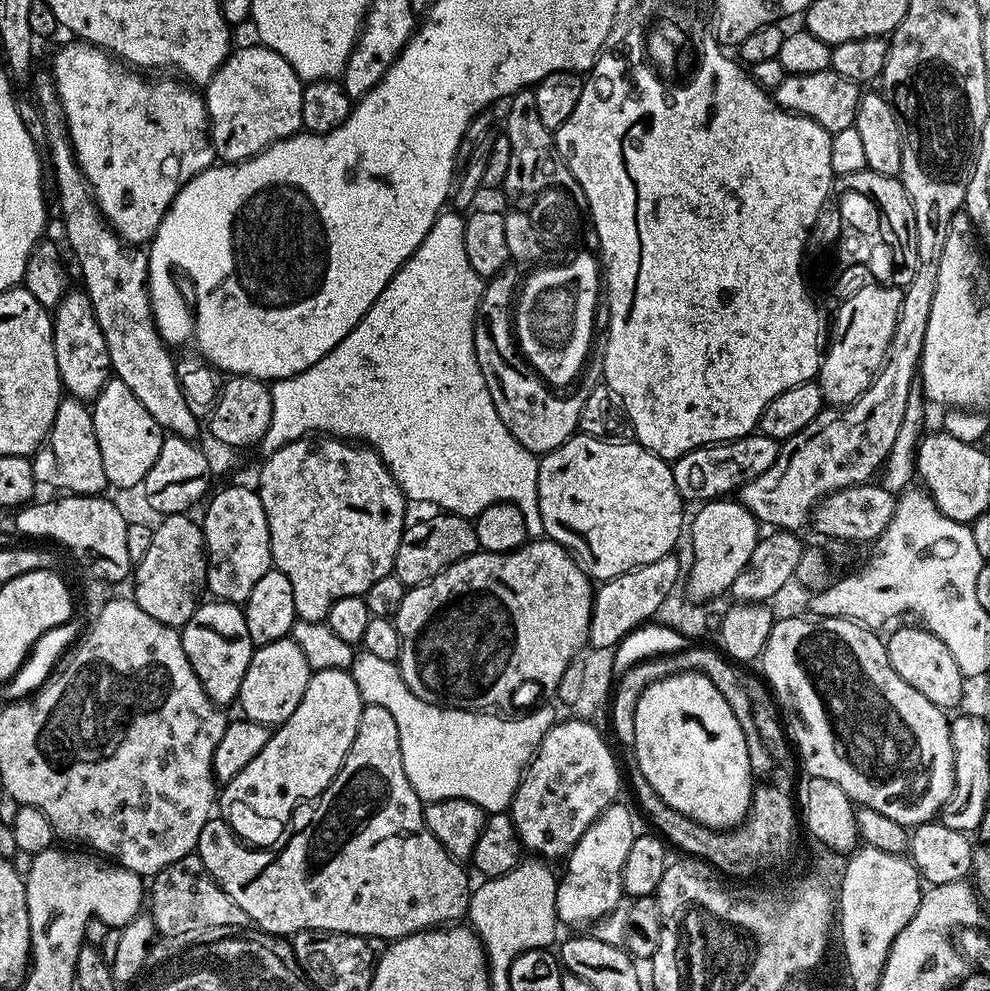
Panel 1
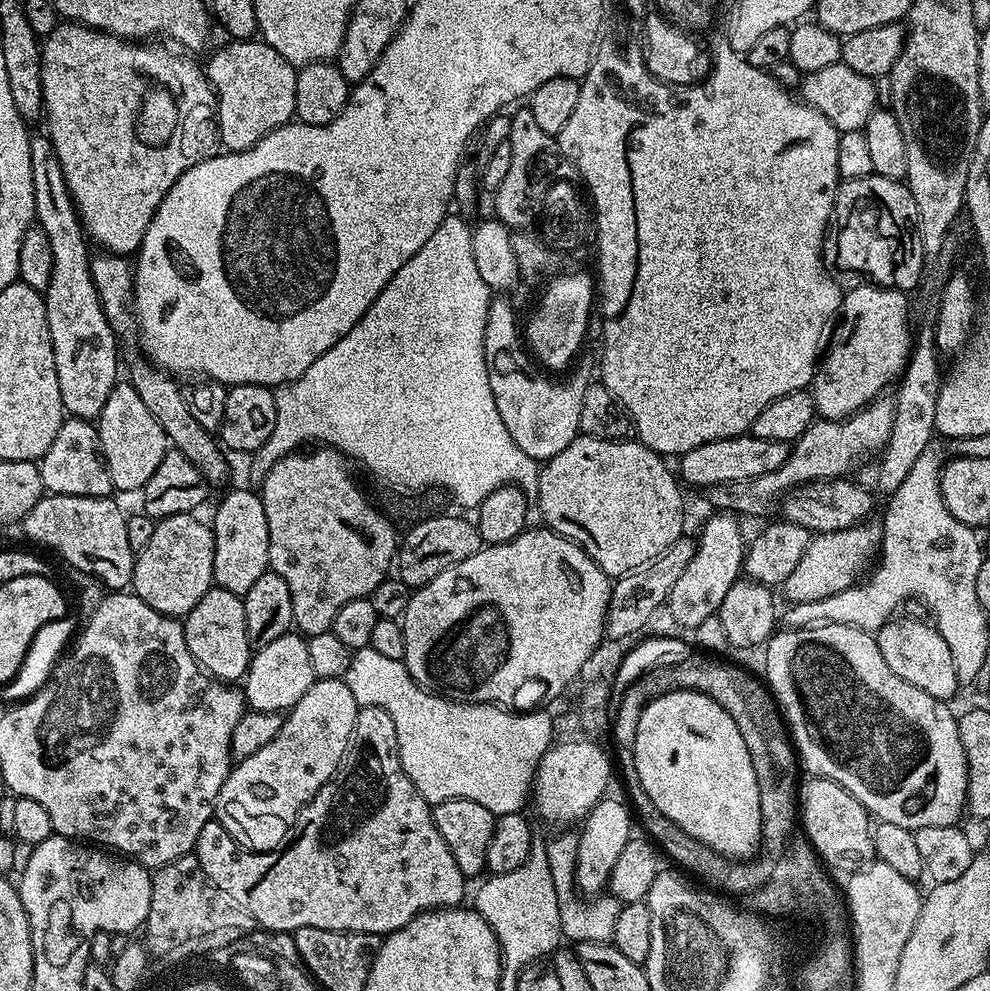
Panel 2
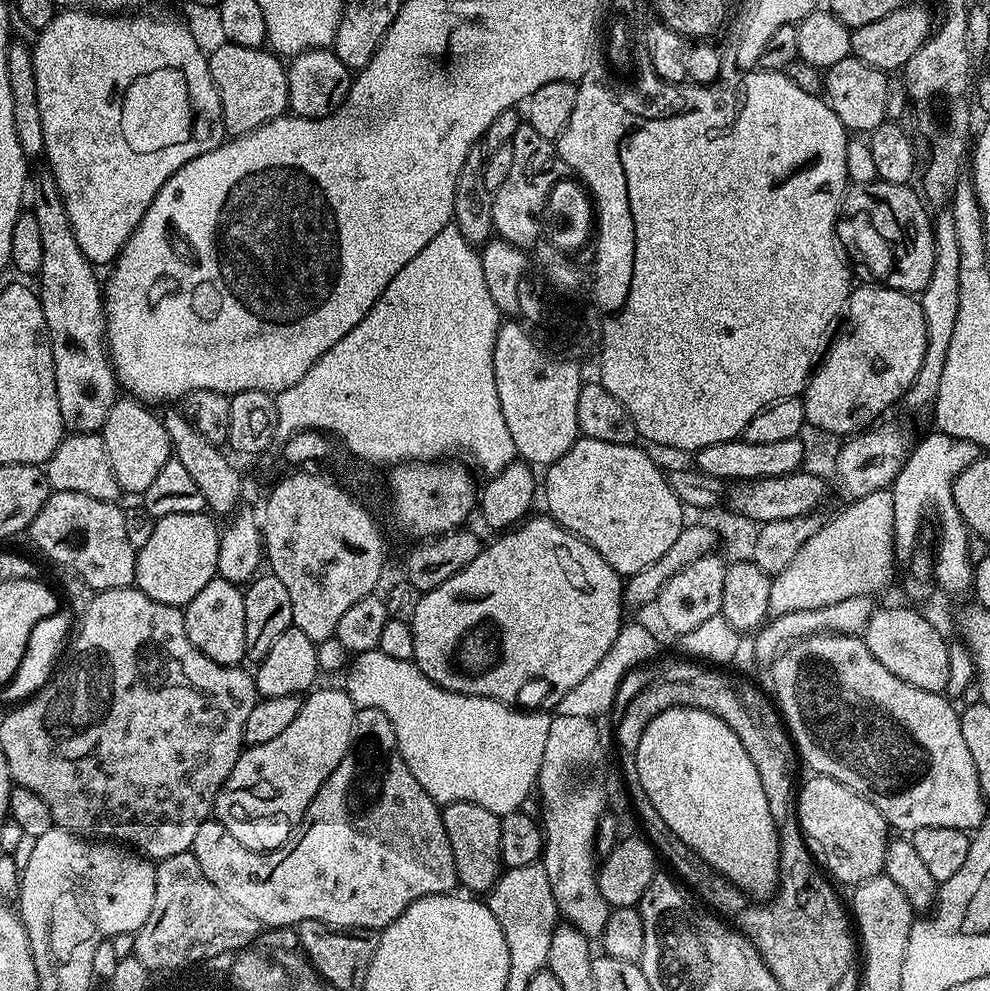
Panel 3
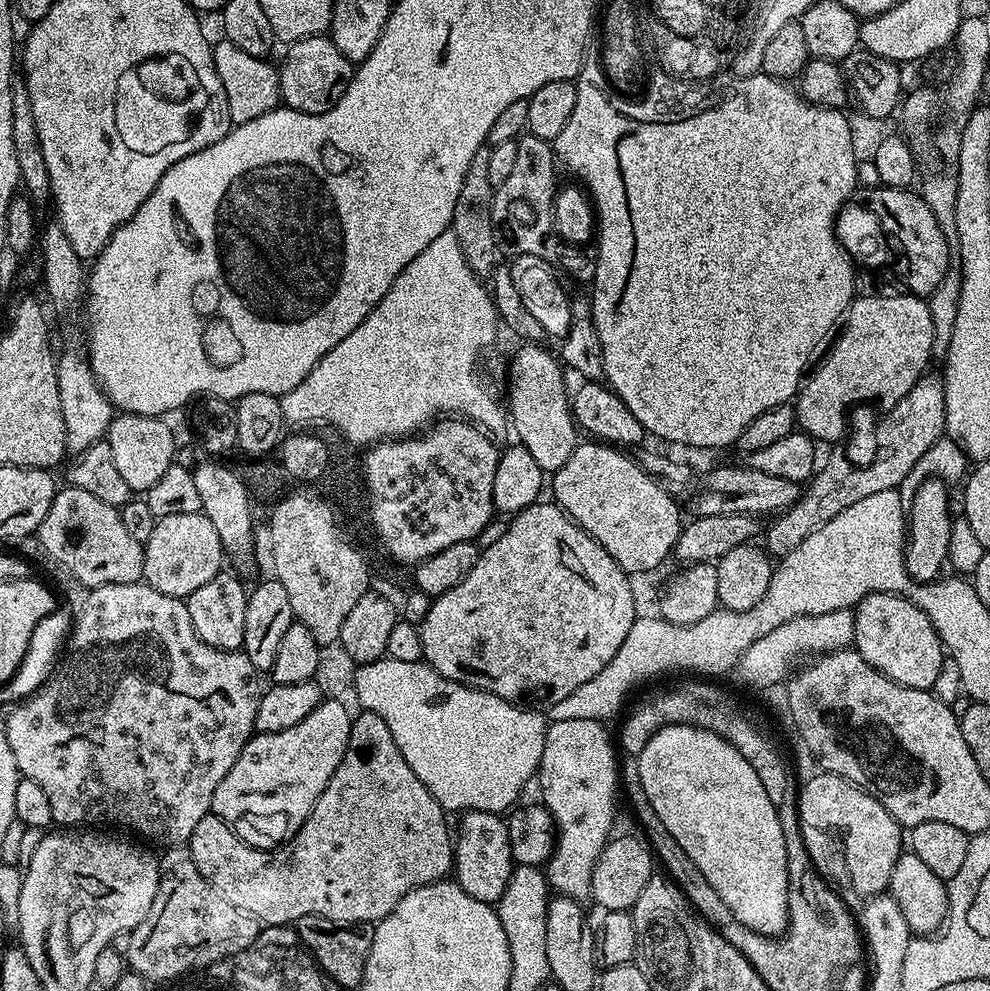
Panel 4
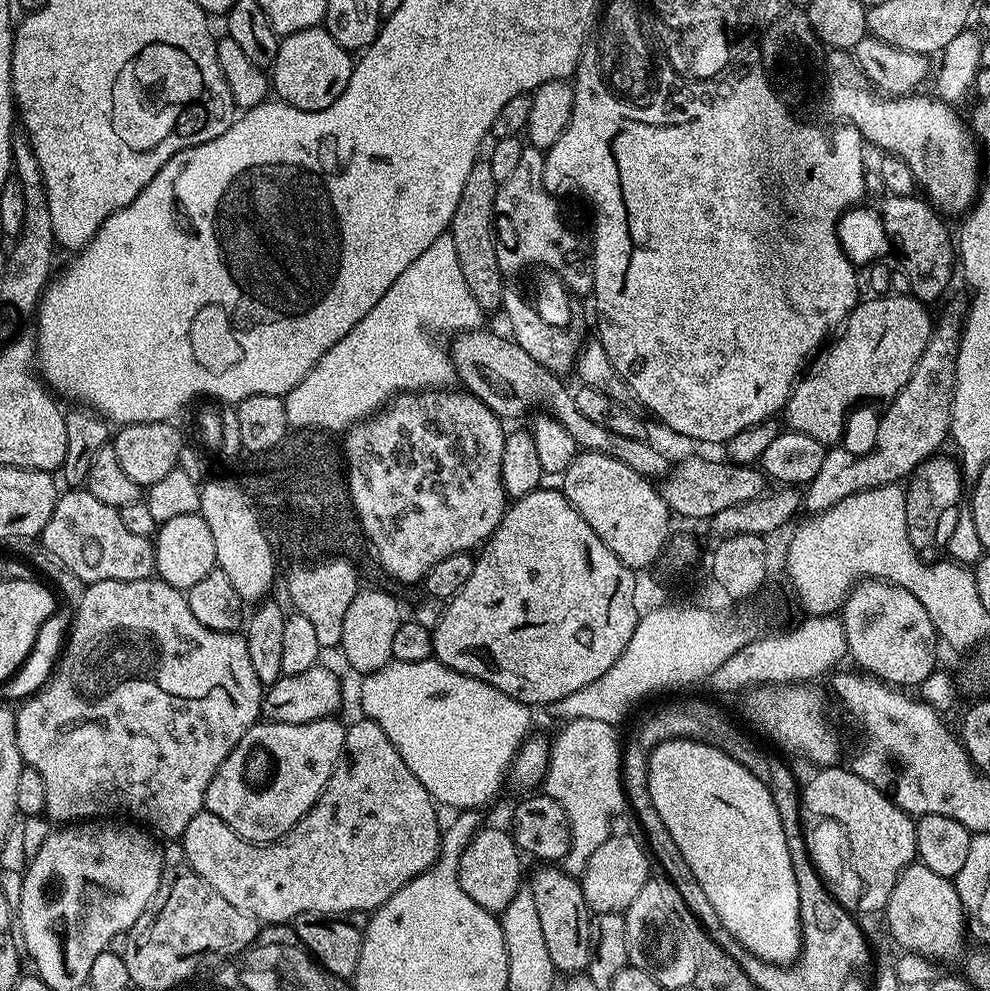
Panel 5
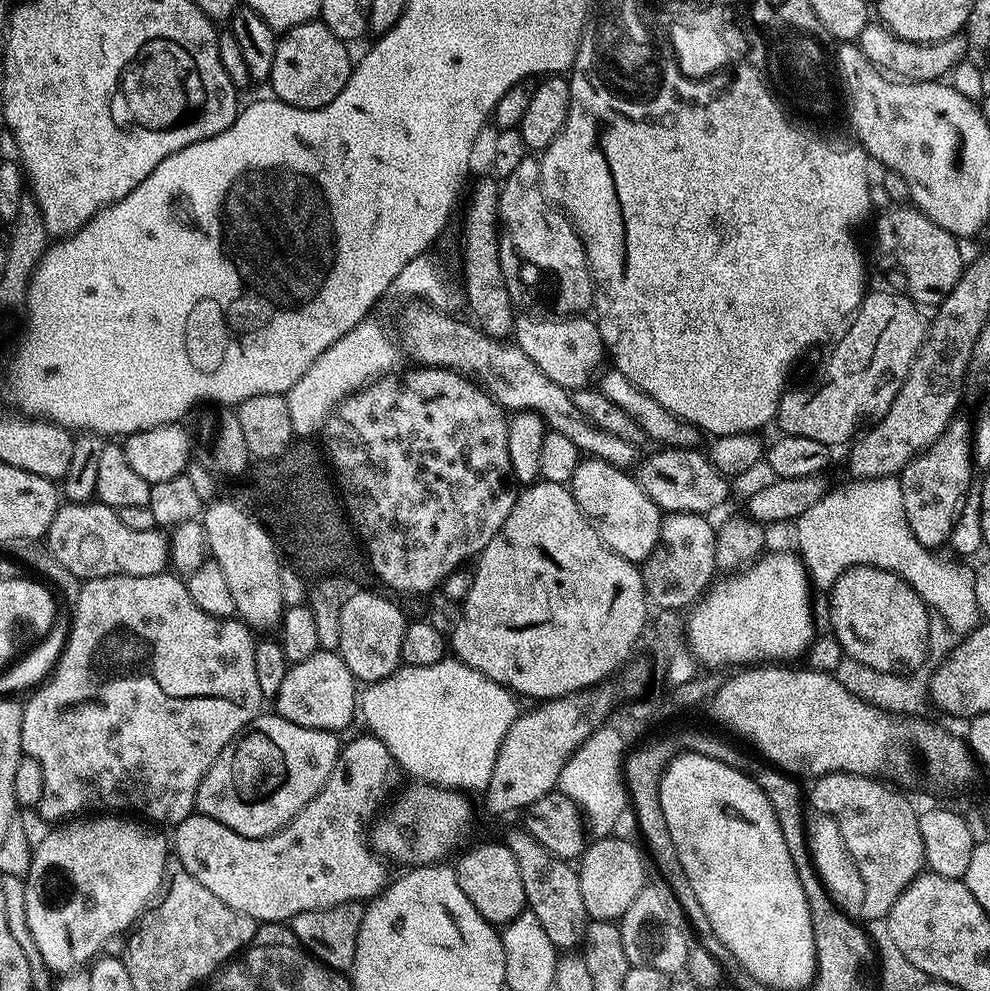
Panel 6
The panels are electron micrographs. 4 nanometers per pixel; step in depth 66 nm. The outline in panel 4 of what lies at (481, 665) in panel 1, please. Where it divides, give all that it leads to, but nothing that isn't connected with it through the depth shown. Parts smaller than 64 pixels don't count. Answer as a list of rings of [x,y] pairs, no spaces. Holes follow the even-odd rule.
[[[544,503],[531,504],[517,516],[511,517],[507,521],[508,529],[489,548],[485,547],[481,551],[478,562],[474,562],[474,570],[470,570],[470,574],[466,574],[466,578],[462,578],[458,586],[446,590],[446,594],[437,596],[431,601],[424,620],[418,624],[424,651],[423,663],[429,664],[435,672],[442,674],[442,678],[450,678],[459,684],[465,684],[513,702],[527,701],[524,699],[528,694],[539,691],[538,696],[544,700],[543,702],[553,704],[561,698],[566,698],[566,694],[574,694],[574,690],[578,690],[582,682],[590,682],[590,678],[594,678],[594,674],[598,674],[602,666],[606,666],[606,662],[610,662],[610,658],[618,654],[618,646],[622,646],[622,638],[630,634],[630,626],[636,620],[638,609],[636,609],[636,596],[632,593],[632,584],[628,581],[631,580],[629,573],[624,572],[622,566],[618,566],[618,562],[614,562],[614,558],[606,554],[606,550],[602,550],[602,546],[593,536],[578,527],[560,509],[559,504]]]

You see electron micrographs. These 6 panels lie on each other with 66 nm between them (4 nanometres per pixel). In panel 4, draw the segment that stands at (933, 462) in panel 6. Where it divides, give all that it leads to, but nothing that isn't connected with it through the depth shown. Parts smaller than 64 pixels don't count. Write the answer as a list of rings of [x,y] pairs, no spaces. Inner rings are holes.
[[[939,478],[924,480],[914,498],[906,508],[906,547],[904,550],[904,565],[917,584],[928,584],[941,575],[940,572],[948,564],[950,550],[950,530],[954,527],[952,520],[952,504],[948,501],[949,485]]]

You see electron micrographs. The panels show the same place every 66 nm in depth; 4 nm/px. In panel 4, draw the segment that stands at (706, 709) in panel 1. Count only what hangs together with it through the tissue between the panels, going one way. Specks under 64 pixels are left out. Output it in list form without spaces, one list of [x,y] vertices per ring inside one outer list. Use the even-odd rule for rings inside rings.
[[[671,724],[656,731],[650,738],[650,742],[646,742],[646,746],[639,749],[636,765],[638,774],[642,778],[642,790],[646,790],[648,805],[654,810],[654,814],[658,814],[658,818],[662,818],[662,826],[666,826],[666,830],[670,830],[670,834],[674,834],[674,842],[678,842],[678,846],[682,846],[682,850],[686,850],[690,862],[694,862],[694,866],[698,866],[698,870],[702,870],[706,882],[710,886],[714,886],[714,890],[718,890],[722,902],[726,902],[726,906],[734,914],[737,922],[744,925],[747,931],[760,932],[764,936],[779,937],[788,926],[786,838],[780,825],[780,813],[776,809],[776,803],[770,798],[766,786],[762,786],[762,778],[759,772],[754,770],[752,763],[746,758],[742,758],[742,754],[734,745],[723,740],[717,732],[697,728],[695,724]]]

